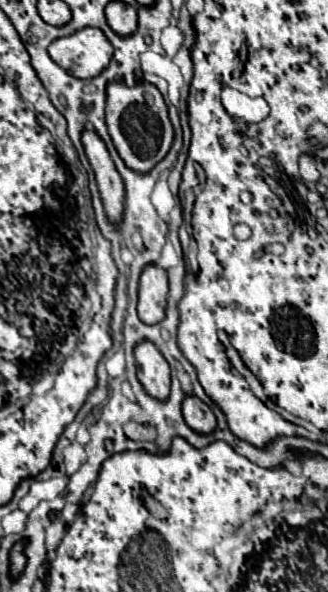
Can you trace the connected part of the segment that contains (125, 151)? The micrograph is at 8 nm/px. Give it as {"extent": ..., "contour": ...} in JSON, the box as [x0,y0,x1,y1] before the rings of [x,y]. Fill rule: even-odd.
{"extent":[106,83,174,173],"contour":[[[110,83],[106,89],[106,127],[112,143],[126,163],[136,173],[148,173],[160,163],[172,147],[174,129],[168,119],[168,107],[162,93],[150,83],[136,83],[128,87],[124,83]]]}

